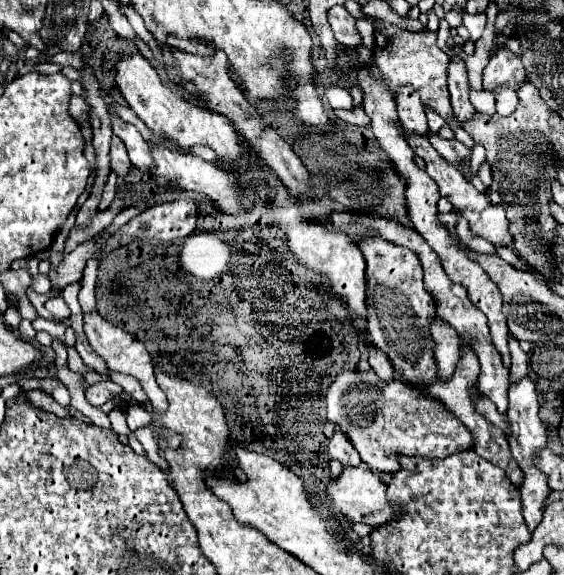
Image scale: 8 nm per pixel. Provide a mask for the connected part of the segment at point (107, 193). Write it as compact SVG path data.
M112 171L110 177L108 177L108 181L106 181L106 187L104 187L104 193L102 193L98 211L106 211L108 205L114 201L114 197L116 197L116 175L114 175L114 171Z

